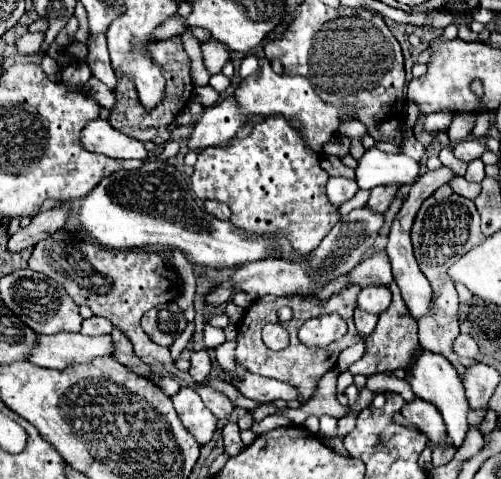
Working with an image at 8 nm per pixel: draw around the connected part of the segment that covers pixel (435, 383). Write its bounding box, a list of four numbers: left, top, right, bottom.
[408,352,470,446]

